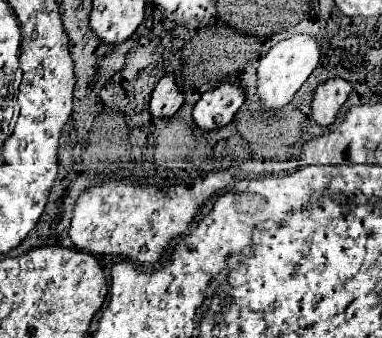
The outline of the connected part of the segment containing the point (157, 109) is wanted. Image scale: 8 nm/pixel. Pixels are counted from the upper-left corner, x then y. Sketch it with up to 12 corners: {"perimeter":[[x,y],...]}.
{"perimeter":[[166,74],[150,98],[154,118],[170,118],[184,98]]}

